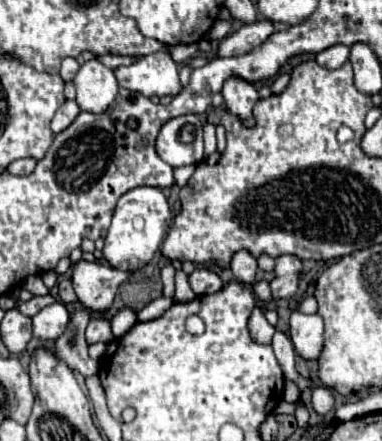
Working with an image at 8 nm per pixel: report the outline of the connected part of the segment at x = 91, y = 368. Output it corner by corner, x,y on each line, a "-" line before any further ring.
80,308
70,312
70,322
64,334
54,342
54,354
68,364
70,370
82,372
82,376
90,376
98,372
98,360
88,356
88,342
86,342
86,326
90,322
90,310

